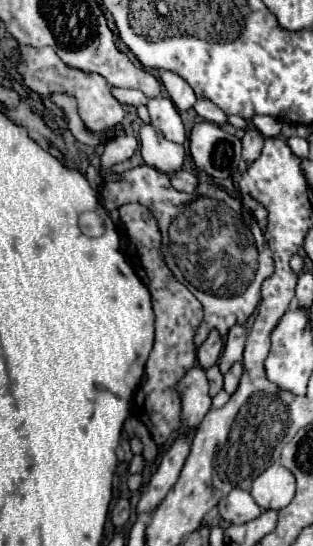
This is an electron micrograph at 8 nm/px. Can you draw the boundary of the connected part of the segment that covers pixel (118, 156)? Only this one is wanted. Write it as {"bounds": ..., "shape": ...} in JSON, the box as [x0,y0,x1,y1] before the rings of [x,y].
{"bounds":[102,135,138,167],"shape":[[[118,135],[114,139],[108,139],[102,153],[102,165],[110,167],[116,163],[122,163],[134,155],[138,149],[138,139],[134,135]]]}

